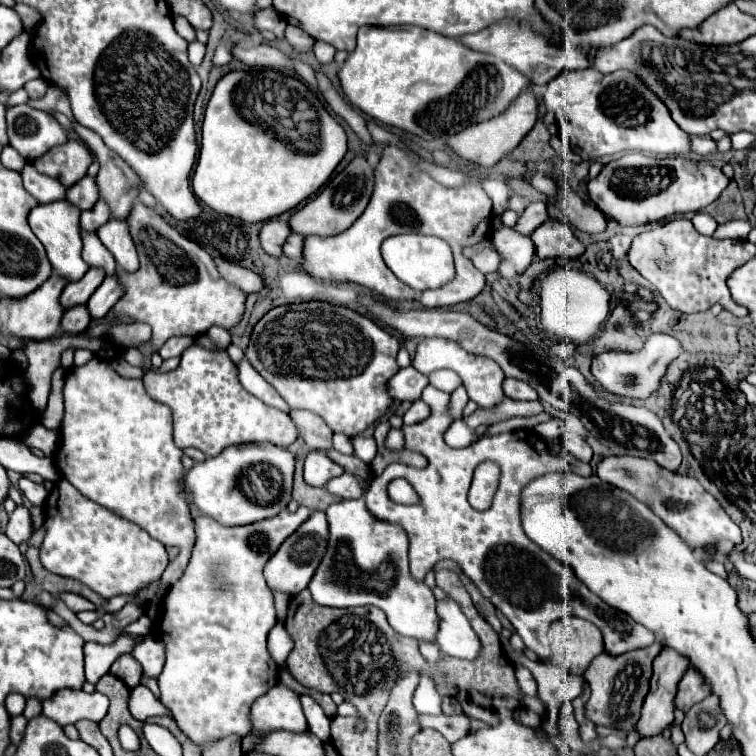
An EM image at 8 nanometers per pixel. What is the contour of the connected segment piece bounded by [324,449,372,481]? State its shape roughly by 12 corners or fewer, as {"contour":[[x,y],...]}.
{"contour":[[336,449],[324,451],[346,471],[372,481],[368,465]]}

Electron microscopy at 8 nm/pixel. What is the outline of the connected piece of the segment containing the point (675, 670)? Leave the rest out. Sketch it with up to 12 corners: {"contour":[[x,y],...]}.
{"contour":[[672,649],[654,659],[636,721],[640,739],[674,721],[672,699],[688,659]]}

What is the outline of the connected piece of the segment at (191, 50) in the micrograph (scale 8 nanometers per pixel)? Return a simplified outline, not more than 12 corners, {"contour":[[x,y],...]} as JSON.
{"contour":[[198,41],[188,45],[190,63],[194,67],[204,59],[204,45]]}

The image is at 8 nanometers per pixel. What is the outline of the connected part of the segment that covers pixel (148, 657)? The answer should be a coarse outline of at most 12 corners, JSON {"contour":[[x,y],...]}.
{"contour":[[146,635],[132,657],[144,673],[158,677],[164,667],[164,643]]}

